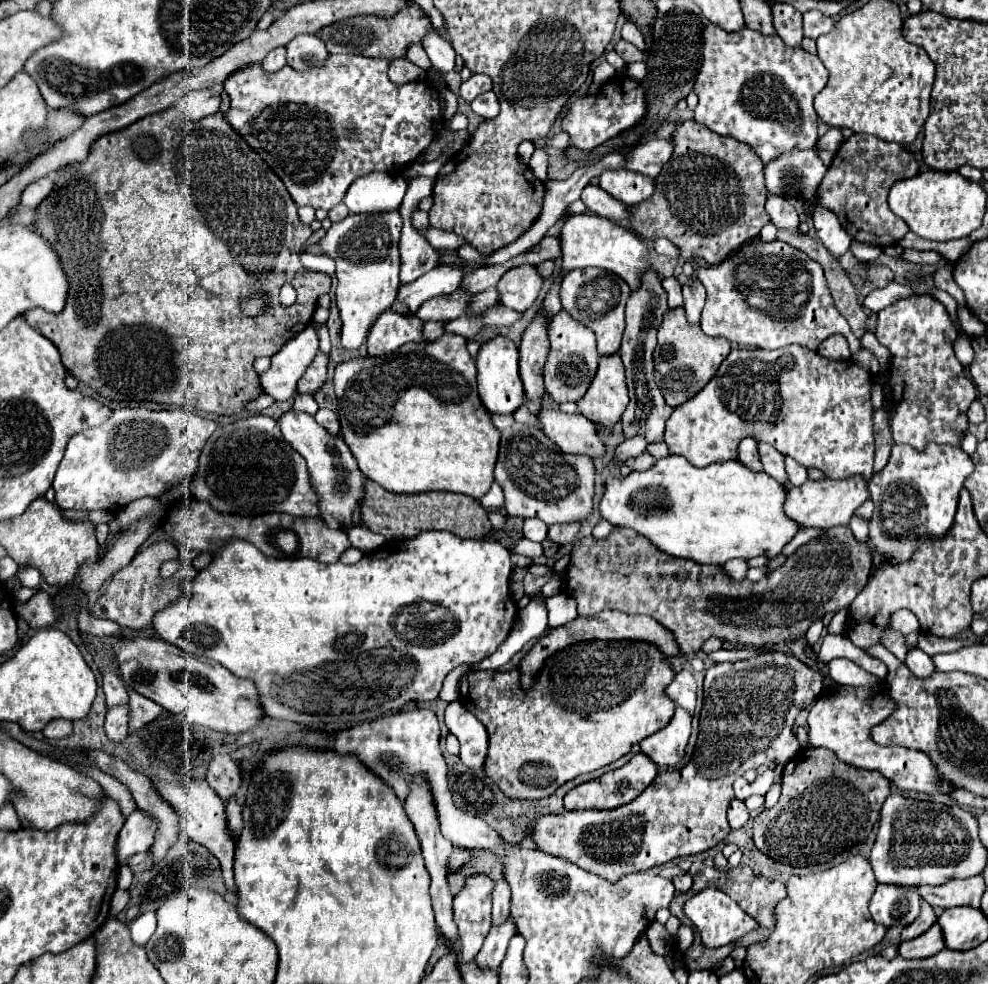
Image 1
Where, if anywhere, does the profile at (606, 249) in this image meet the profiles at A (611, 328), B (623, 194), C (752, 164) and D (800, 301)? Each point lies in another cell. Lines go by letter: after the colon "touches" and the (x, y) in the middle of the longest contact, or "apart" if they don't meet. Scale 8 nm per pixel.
A: touches (604, 269)
B: apart
C: touches (635, 234)
D: apart

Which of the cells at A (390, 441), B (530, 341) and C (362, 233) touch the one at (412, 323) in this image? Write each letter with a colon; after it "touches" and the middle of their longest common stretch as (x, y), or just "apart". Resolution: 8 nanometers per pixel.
A: touches (395, 349)
B: apart
C: touches (373, 324)

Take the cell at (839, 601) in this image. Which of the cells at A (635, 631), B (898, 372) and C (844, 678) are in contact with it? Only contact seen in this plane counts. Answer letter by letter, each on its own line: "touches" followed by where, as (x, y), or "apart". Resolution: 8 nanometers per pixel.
A: touches (638, 614)
B: apart
C: apart

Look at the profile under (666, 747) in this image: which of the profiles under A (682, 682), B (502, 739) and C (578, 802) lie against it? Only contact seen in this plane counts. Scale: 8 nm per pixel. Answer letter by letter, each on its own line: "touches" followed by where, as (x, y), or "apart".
A: touches (685, 709)
B: touches (660, 728)
C: touches (650, 759)

